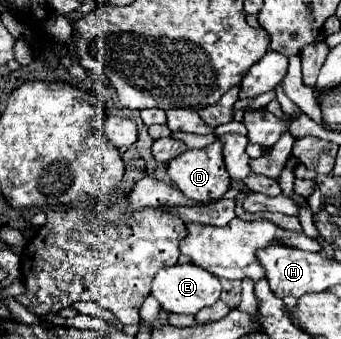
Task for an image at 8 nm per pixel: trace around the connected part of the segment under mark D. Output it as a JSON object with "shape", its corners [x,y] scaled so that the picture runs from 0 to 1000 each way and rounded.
{"shape":[[[630,416],[630,422],[607,428],[601,440],[548,440],[543,451],[531,451],[525,463],[513,463],[490,481],[496,522],[507,528],[519,558],[537,563],[537,575],[548,587],[566,587],[578,599],[613,599],[613,593],[648,587],[672,563],[677,522],[654,487],[648,440],[654,440],[648,416]]]}

